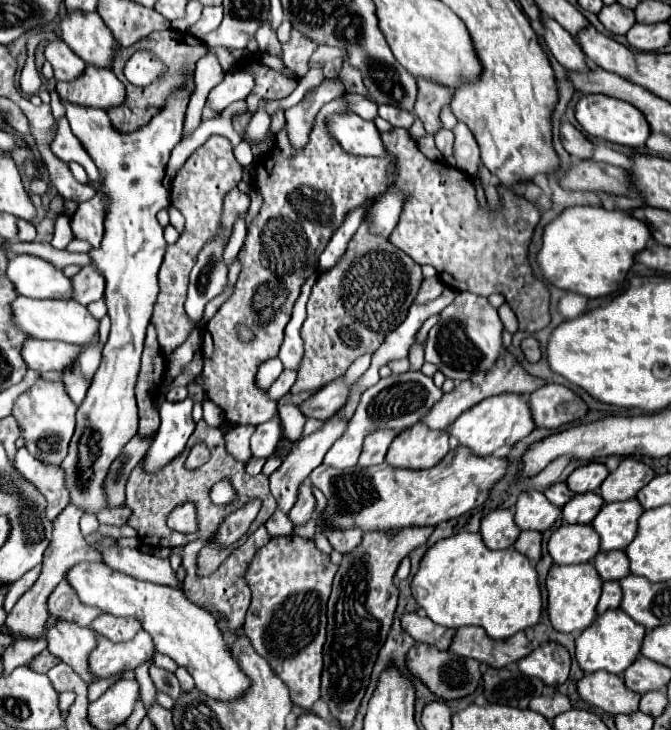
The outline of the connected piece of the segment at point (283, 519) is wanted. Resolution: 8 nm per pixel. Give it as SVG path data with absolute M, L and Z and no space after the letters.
M277 509L277 511L273 513L273 517L265 523L265 527L267 527L267 531L269 531L269 535L271 535L271 537L293 533L293 523L291 523L289 515L287 515L287 513L283 513L281 509Z

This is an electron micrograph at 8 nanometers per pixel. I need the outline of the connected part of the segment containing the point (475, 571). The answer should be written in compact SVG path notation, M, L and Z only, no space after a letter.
M457 533L447 539L439 539L433 547L429 547L419 563L419 571L411 581L411 591L417 605L437 625L453 629L465 625L479 625L487 631L491 639L507 639L517 631L537 625L541 617L541 591L537 583L537 571L531 561L515 549L487 549L479 533Z

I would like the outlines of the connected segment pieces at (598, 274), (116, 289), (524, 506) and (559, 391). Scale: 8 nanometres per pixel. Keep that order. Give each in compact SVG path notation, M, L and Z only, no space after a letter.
M569 207L545 227L543 245L537 259L545 279L555 287L575 291L591 299L605 297L623 285L635 263L635 255L647 247L649 239L649 227L625 211L607 211L603 207Z
M177 93L169 97L163 111L159 111L147 125L131 133L115 129L103 109L79 107L71 103L65 103L65 107L73 135L81 141L99 169L101 185L97 187L97 193L109 201L109 213L105 215L105 237L101 247L93 249L89 257L107 281L105 299L111 317L111 333L103 347L103 359L93 383L77 409L77 427L69 443L69 453L63 459L63 469L71 503L81 505L87 513L95 513L99 523L123 527L131 515L129 507L123 505L117 509L107 509L101 485L109 465L119 457L125 443L139 429L135 383L139 375L145 329L159 293L157 271L167 247L163 227L157 223L155 215L170 204L169 191L162 181L171 149L181 141L187 95Z
M527 489L517 497L515 523L519 529L545 531L561 515L559 507L553 507L547 497L537 489Z
M543 385L529 395L533 421L543 429L559 429L561 425L579 421L587 415L585 401L563 385Z

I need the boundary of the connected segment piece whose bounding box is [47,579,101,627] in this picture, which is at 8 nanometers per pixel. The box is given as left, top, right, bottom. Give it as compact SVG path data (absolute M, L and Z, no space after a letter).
M63 579L57 585L57 589L53 589L53 593L49 595L47 607L49 607L49 613L53 617L65 619L65 621L73 621L79 627L89 627L91 621L101 615L101 609L93 609L93 607L83 605L79 601L77 593L73 591L73 587L69 585L67 579Z

